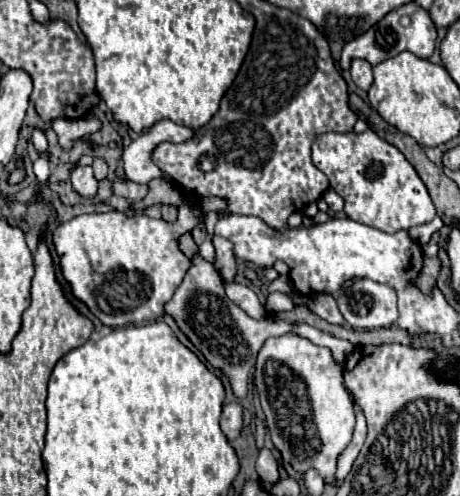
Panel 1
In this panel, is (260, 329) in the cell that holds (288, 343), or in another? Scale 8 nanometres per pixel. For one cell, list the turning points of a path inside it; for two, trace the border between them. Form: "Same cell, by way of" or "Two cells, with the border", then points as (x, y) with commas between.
Two cells, with the border (253, 370), (259, 350), (261, 350), (263, 344), (270, 337), (294, 332), (299, 334), (299, 336), (308, 338), (317, 346), (328, 348)

